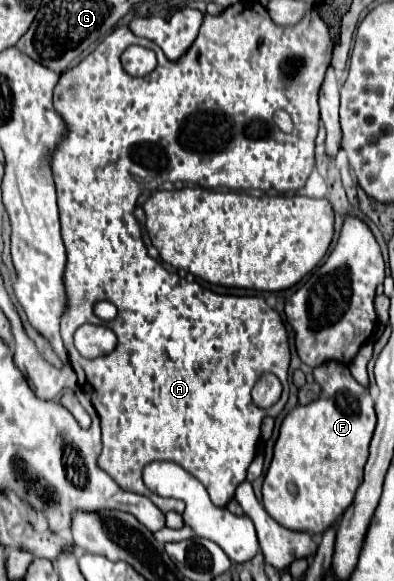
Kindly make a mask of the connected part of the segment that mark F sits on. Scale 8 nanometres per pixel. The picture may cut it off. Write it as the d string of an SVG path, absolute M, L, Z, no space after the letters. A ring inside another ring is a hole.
M326 361L314 369L314 377L322 385L320 399L298 405L284 417L262 495L266 511L282 527L322 535L354 501L368 459L376 413L368 389L356 383L344 363Z

